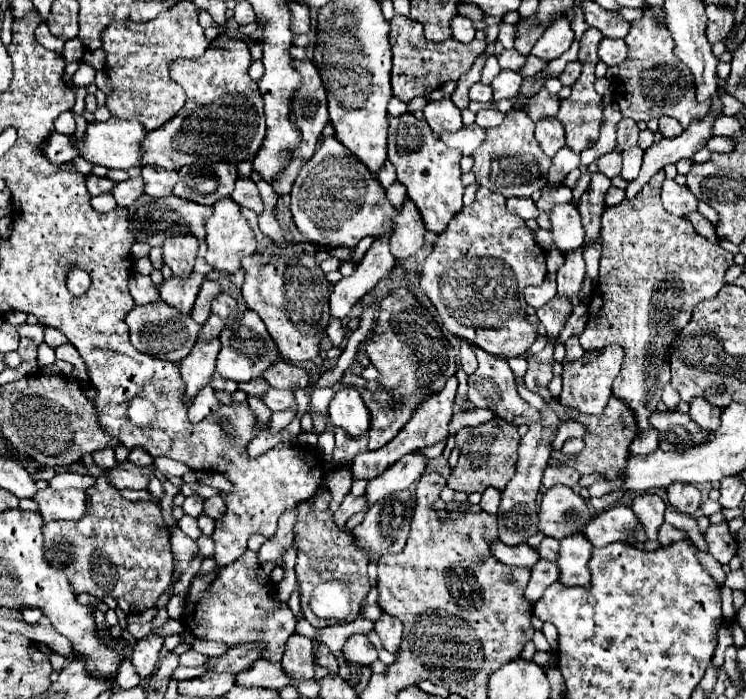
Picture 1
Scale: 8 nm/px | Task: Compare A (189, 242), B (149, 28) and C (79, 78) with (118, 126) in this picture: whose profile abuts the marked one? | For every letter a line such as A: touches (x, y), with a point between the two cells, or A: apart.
A: apart
B: touches (132, 119)
C: apart

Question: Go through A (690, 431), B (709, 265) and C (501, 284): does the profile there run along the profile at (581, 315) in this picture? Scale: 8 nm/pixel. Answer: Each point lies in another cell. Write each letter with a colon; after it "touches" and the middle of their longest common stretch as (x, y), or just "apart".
A: apart
B: touches (587, 320)
C: apart

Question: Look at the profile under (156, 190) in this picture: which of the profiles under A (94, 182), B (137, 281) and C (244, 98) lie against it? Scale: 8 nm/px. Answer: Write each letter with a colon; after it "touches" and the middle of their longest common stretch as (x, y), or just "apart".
A: apart
B: apart
C: touches (160, 166)

